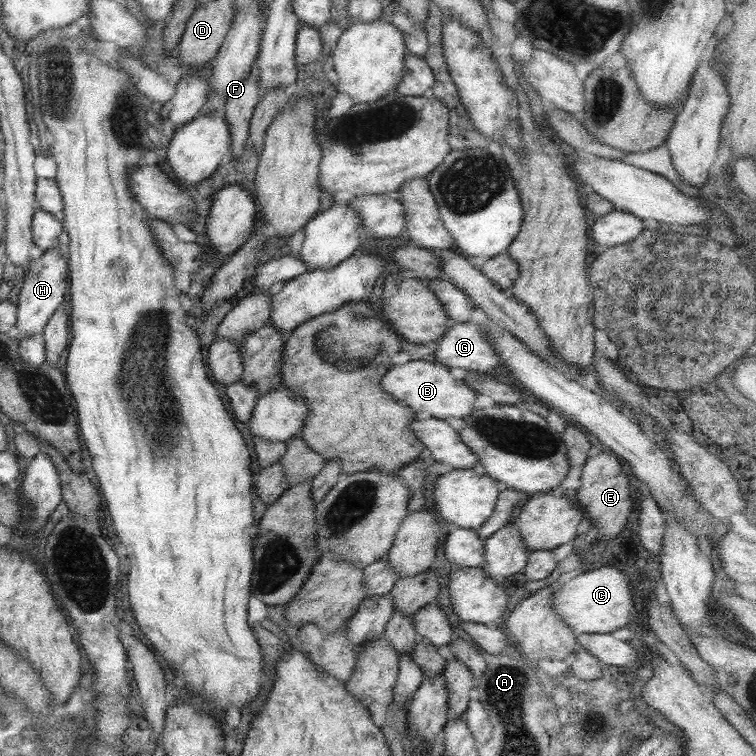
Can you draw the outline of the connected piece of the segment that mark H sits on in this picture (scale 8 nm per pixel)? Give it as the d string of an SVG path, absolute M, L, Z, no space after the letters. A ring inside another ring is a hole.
M47 250L37 259L32 260L30 268L22 274L22 284L19 288L16 305L15 326L17 326L17 337L14 339L23 340L33 334L39 334L49 320L51 314L62 306L65 286L67 284L66 263L61 256L52 250Z

